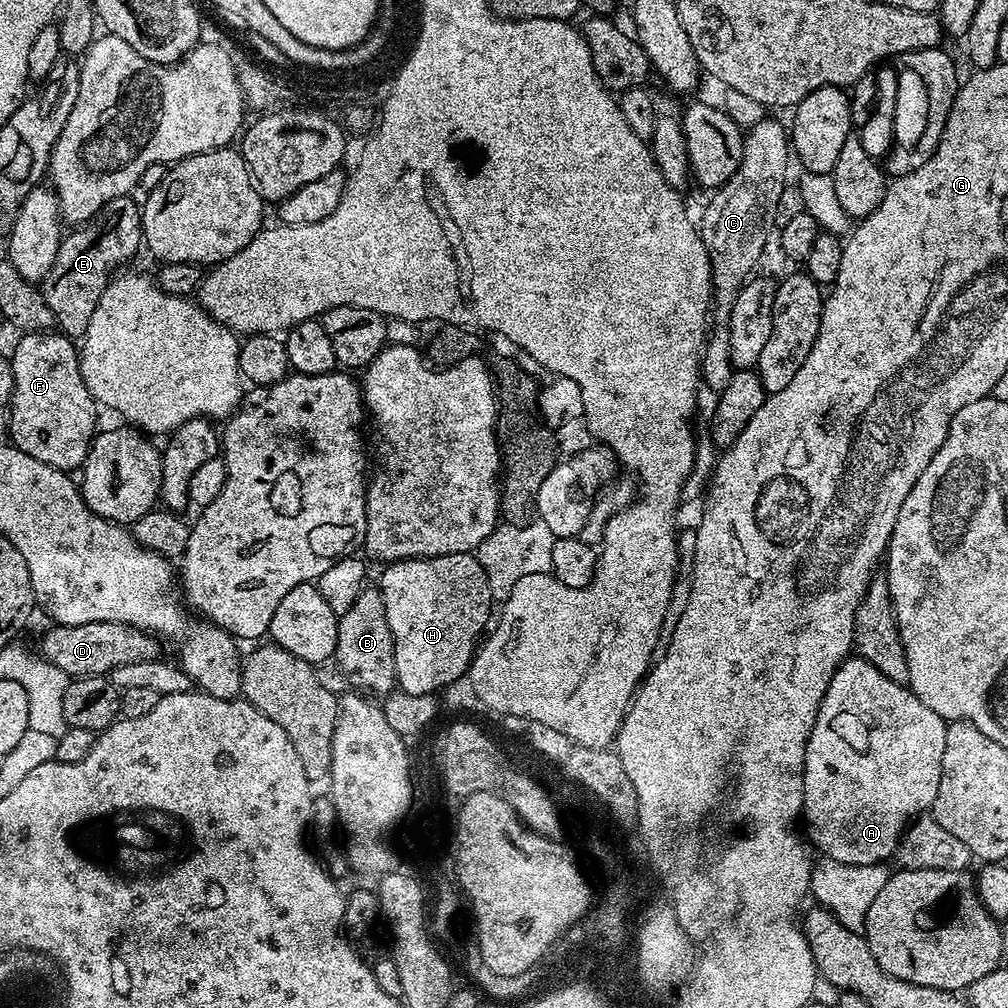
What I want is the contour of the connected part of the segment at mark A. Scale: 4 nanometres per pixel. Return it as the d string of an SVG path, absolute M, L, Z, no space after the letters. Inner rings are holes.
M859 654L849 655L848 659L840 663L839 670L833 674L830 686L820 703L818 718L814 722L814 730L810 730L810 738L806 742L806 762L804 763L804 807L802 809L803 823L808 823L807 835L812 835L811 843L821 848L823 855L838 862L848 864L883 864L891 861L896 854L900 839L904 837L904 830L917 816L927 813L932 807L934 798L938 794L938 782L942 778L942 750L946 750L946 730L948 724L930 710L915 696L912 689L890 682L882 670L874 670L870 662L866 662Z

